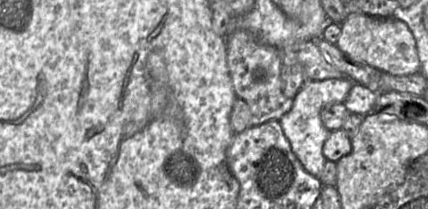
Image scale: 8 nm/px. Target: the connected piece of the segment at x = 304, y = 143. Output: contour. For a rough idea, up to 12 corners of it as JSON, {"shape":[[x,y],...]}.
{"shape":[[349,78],[305,80],[279,120],[293,153],[319,178],[330,131],[321,110],[344,103]]}

